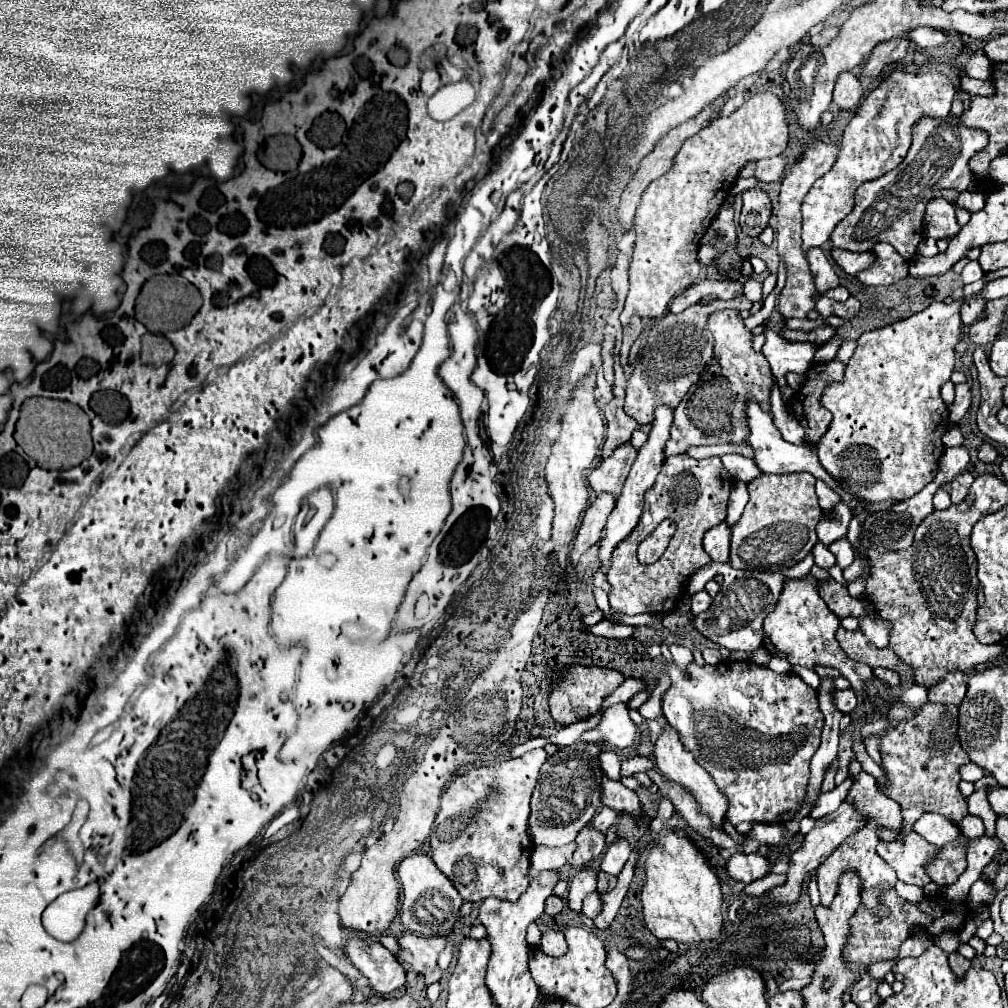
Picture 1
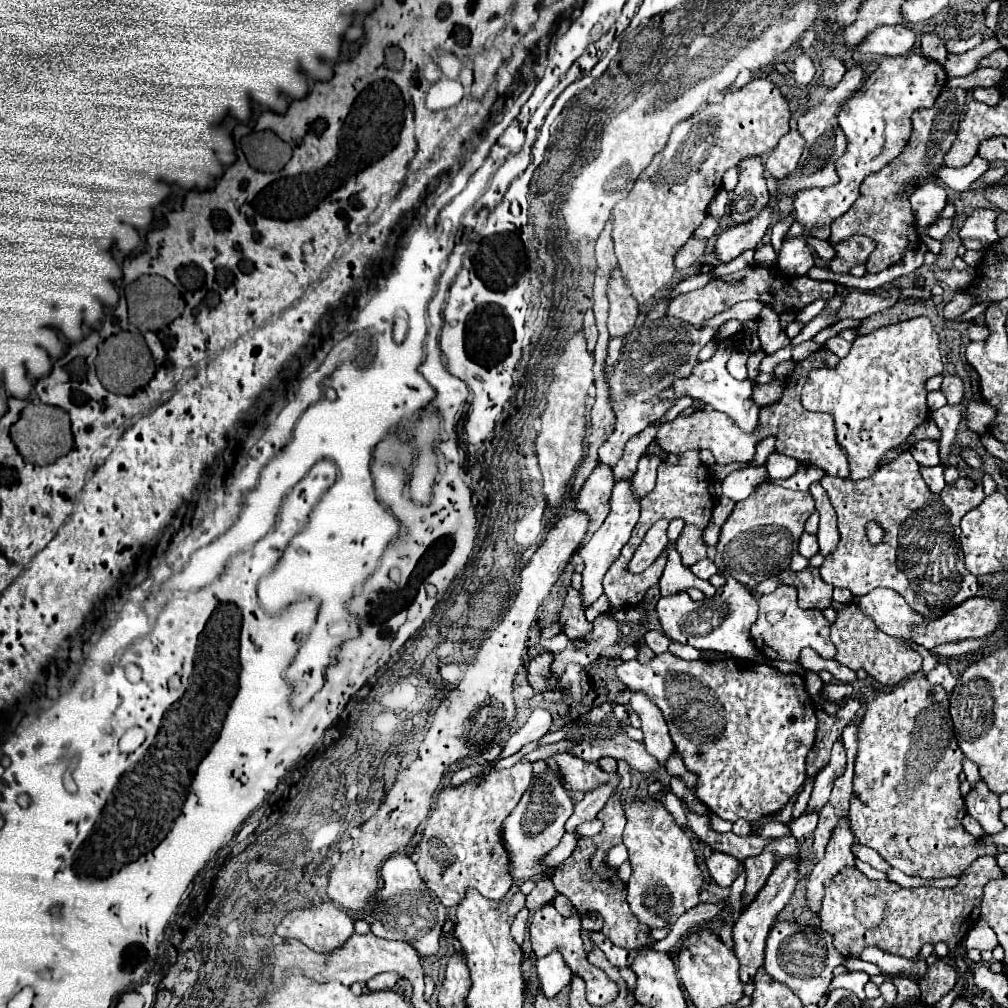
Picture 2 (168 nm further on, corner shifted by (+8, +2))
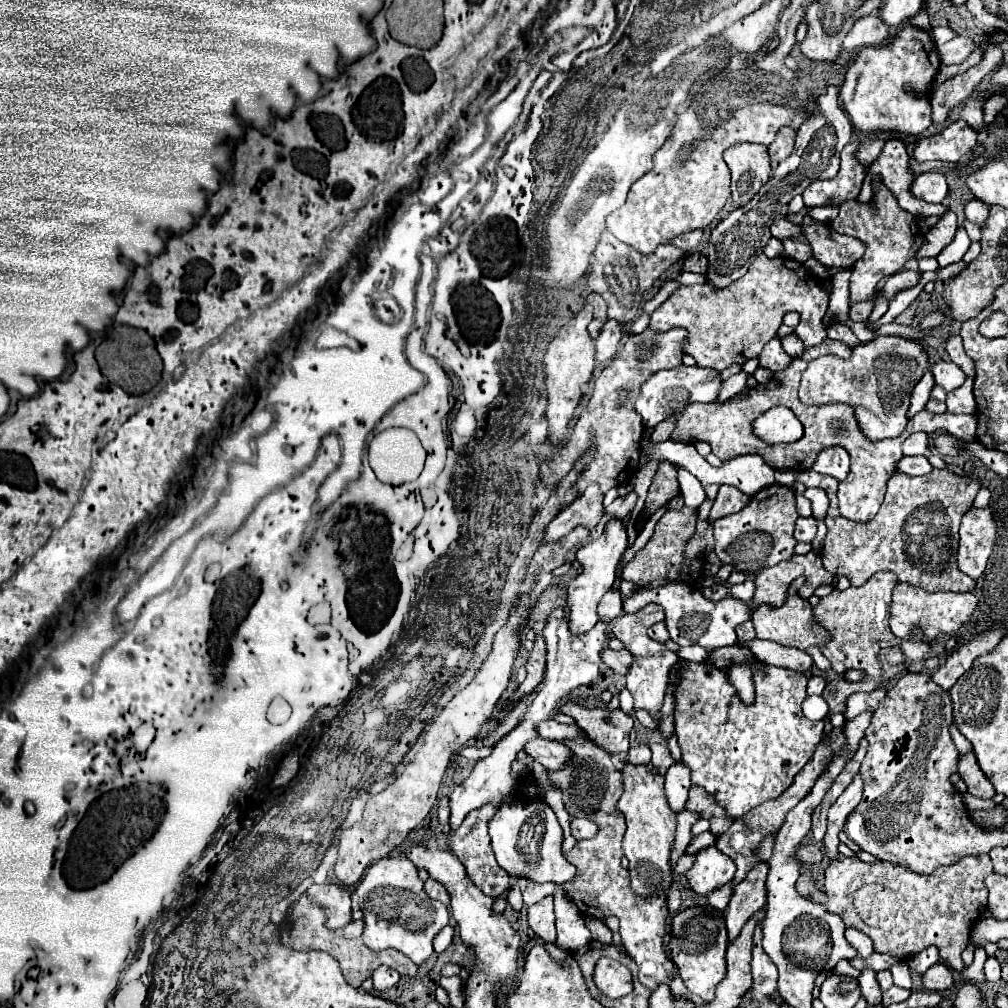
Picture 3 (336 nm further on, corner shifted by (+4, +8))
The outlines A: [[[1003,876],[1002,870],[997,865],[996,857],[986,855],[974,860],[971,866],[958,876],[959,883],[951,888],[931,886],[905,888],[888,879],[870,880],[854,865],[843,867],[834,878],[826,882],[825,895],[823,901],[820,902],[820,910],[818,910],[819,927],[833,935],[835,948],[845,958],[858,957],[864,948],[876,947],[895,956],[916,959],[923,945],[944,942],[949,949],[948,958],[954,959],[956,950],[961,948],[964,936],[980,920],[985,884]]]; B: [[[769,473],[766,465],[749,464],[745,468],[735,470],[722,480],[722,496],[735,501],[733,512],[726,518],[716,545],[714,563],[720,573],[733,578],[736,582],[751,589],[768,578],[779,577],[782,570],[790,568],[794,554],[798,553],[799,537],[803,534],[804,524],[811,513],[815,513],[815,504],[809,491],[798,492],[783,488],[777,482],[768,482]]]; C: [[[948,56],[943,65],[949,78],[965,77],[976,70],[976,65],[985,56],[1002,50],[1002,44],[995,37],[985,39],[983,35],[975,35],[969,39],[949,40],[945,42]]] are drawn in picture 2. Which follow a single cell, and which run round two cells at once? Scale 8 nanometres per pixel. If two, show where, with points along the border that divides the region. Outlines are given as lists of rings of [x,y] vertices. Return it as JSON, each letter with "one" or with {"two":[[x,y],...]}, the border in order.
{"A":"one","B":{"two":[[766,481],[761,483],[747,497],[736,503]]},"C":{"two":[[984,38],[981,43],[967,51],[948,54]]}}

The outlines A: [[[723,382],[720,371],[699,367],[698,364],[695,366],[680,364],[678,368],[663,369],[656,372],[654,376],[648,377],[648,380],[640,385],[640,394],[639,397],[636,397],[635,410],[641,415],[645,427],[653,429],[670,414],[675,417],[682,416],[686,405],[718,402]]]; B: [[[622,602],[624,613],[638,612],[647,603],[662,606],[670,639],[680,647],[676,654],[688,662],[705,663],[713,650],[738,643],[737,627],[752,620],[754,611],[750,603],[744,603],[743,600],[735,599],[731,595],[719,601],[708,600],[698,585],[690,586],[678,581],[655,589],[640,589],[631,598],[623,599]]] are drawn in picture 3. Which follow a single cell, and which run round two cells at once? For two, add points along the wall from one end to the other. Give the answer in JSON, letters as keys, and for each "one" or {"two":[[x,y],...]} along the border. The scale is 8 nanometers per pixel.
{"A":"one","B":{"two":[[679,646],[698,643],[711,651]]}}

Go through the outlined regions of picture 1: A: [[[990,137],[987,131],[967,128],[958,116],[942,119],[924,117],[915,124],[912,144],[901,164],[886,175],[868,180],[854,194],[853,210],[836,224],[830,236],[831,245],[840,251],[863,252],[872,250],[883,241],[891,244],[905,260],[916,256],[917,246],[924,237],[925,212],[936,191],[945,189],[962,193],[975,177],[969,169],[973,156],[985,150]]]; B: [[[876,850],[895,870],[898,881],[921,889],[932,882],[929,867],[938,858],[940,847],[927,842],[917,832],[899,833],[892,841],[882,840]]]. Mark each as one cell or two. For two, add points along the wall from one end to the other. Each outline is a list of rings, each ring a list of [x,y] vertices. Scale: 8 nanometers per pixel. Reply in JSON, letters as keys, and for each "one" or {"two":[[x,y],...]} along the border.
{"A":"one","B":"one"}

